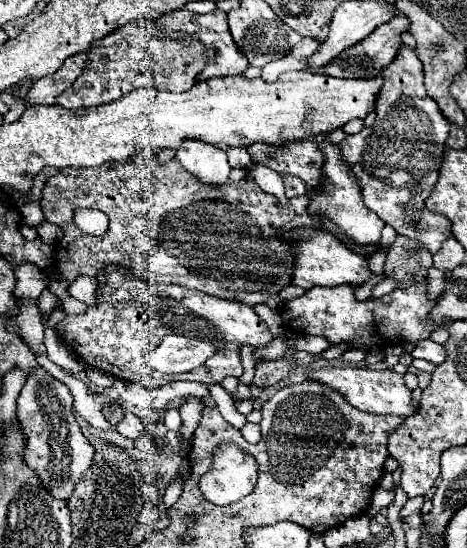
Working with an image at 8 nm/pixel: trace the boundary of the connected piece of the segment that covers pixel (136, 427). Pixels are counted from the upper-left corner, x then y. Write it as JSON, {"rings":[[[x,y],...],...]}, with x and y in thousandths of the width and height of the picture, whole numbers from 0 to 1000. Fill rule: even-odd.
{"rings":[[[268,755],[263,766],[251,774],[251,788],[259,796],[268,796],[268,799],[289,803],[306,788],[306,774],[302,774],[302,766],[289,755]]]}

